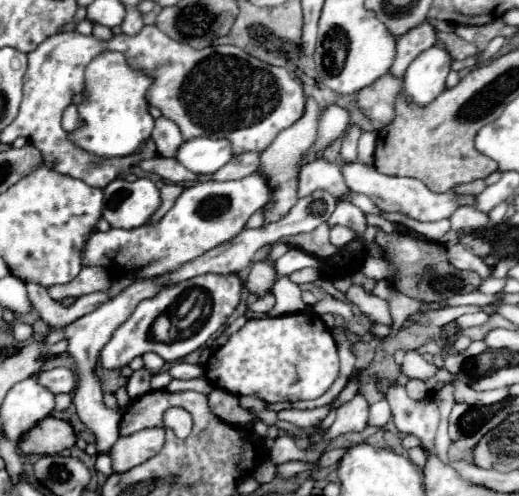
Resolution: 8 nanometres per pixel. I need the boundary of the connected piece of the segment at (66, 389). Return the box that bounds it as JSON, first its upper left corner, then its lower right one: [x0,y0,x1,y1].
[36,367,76,393]

